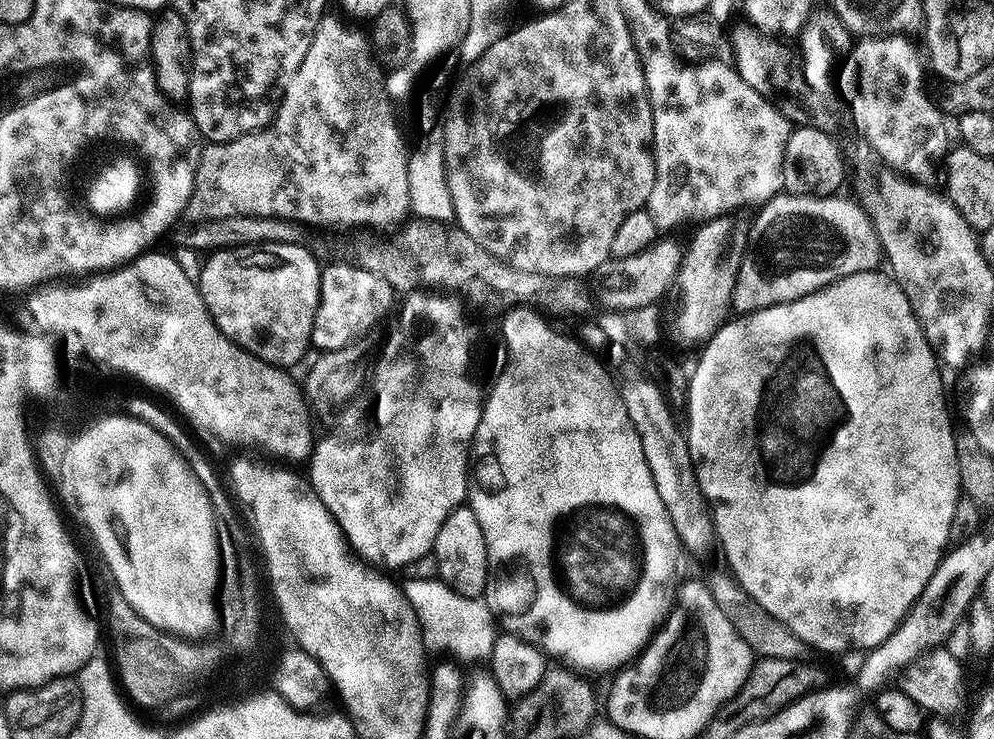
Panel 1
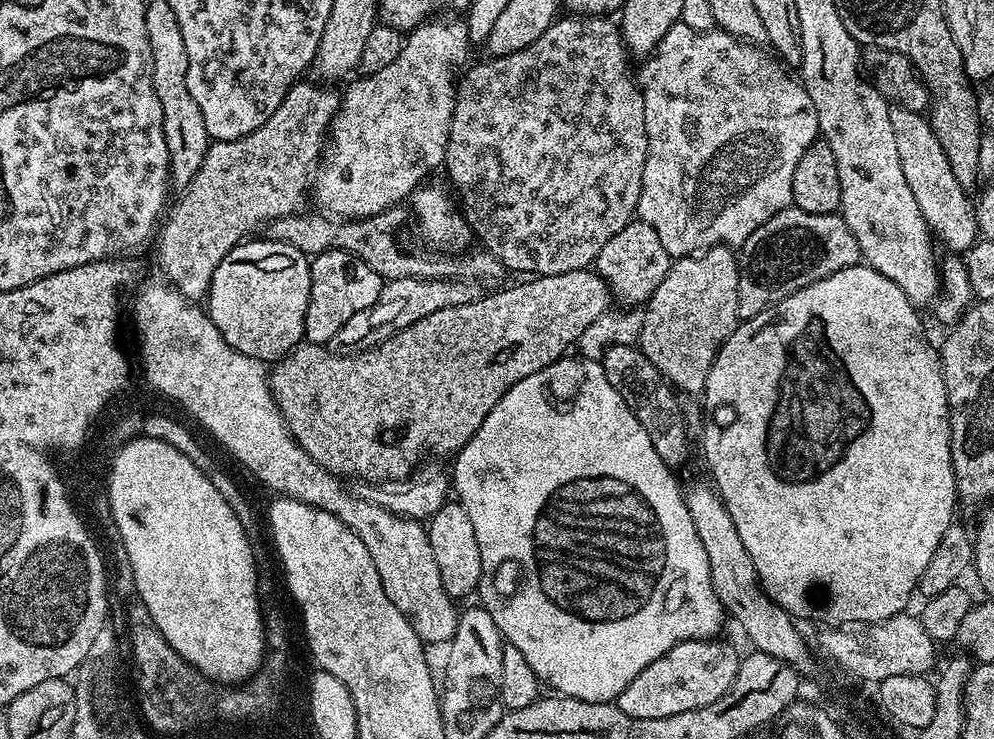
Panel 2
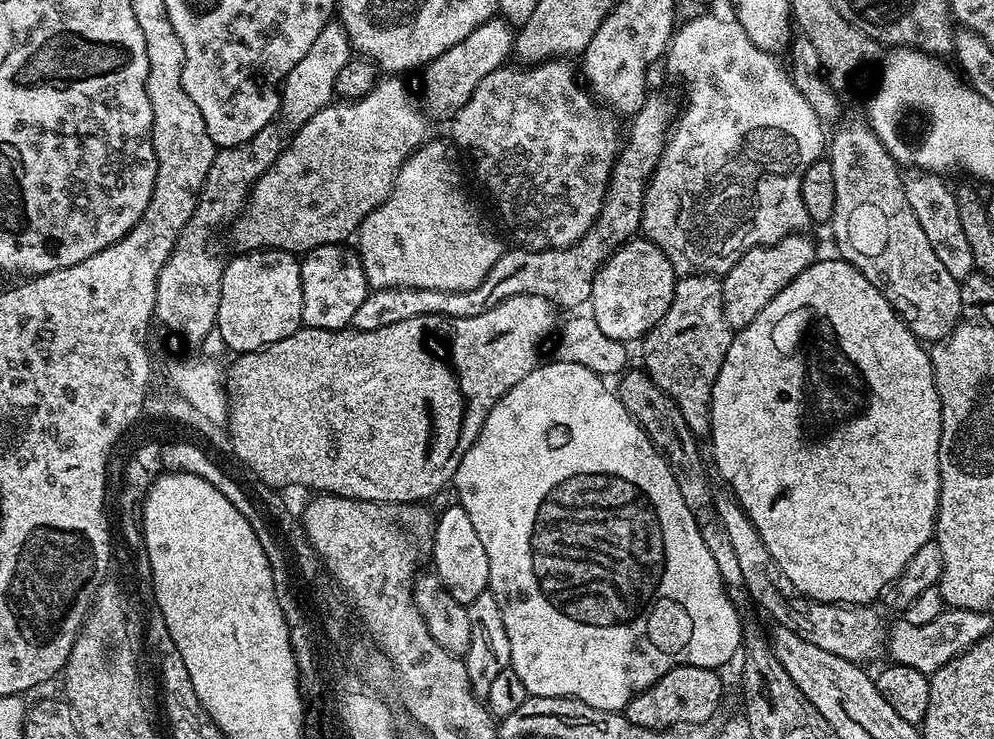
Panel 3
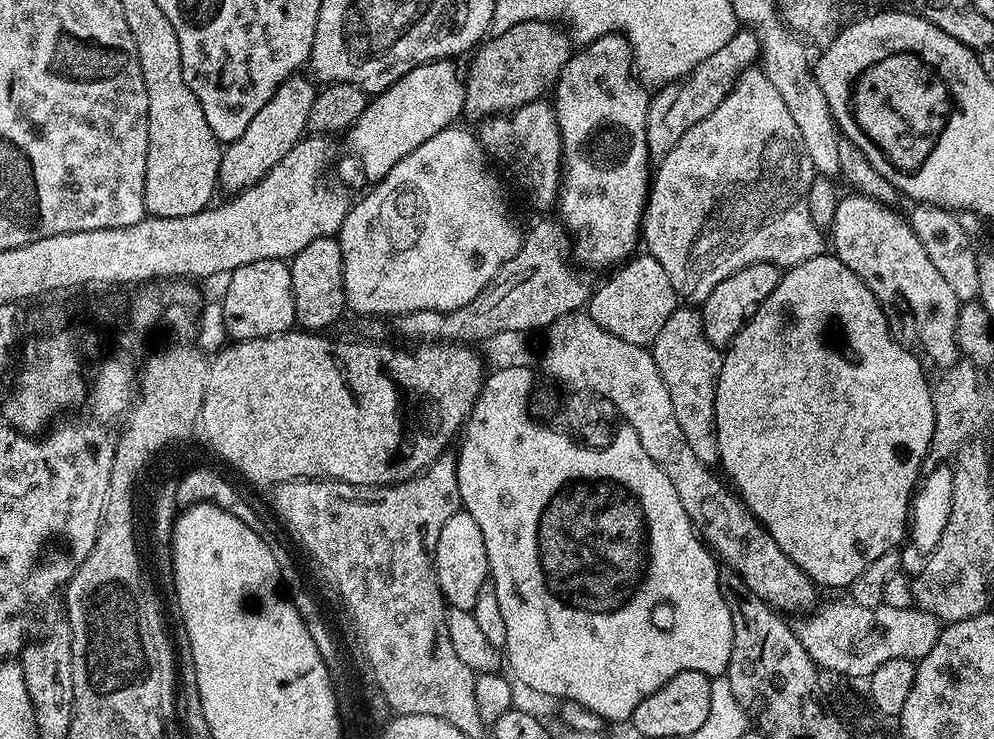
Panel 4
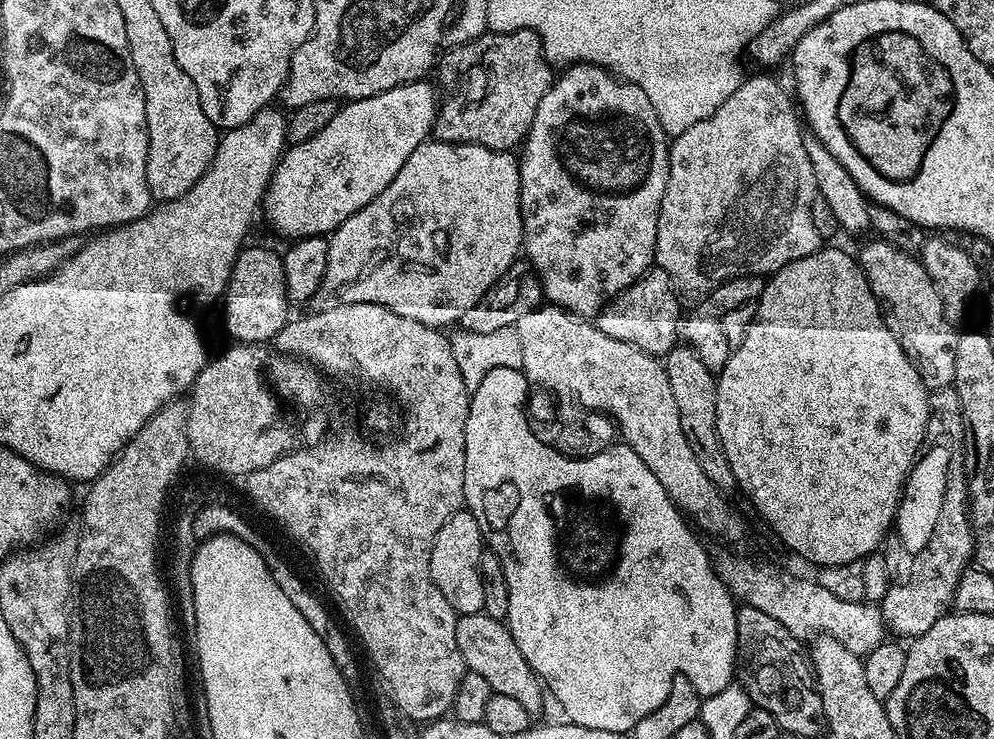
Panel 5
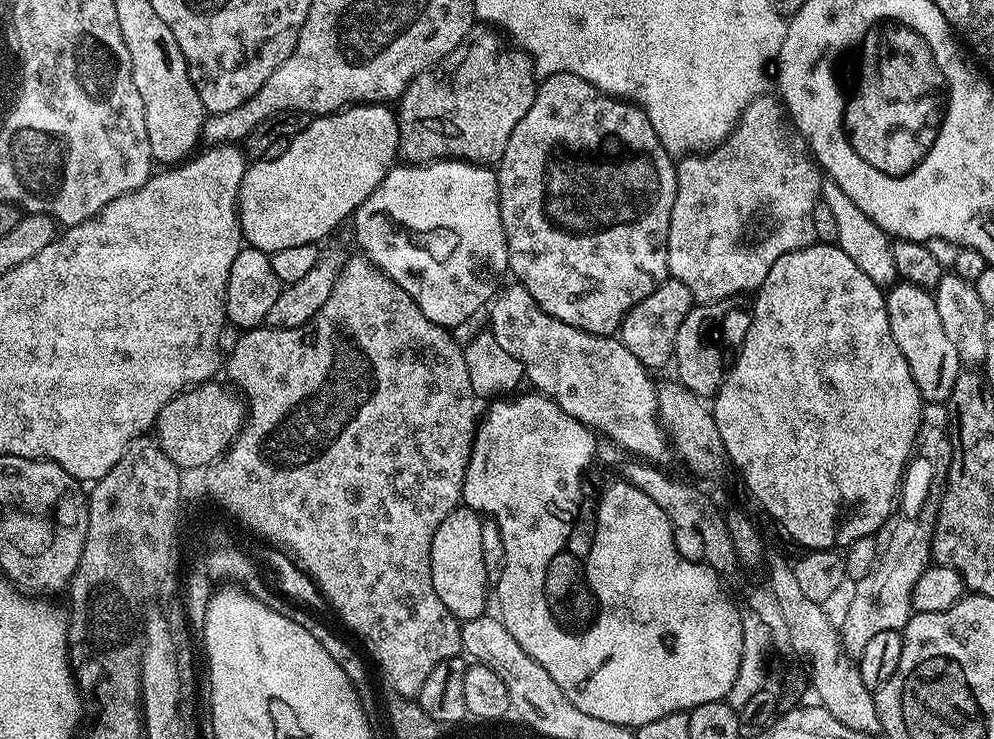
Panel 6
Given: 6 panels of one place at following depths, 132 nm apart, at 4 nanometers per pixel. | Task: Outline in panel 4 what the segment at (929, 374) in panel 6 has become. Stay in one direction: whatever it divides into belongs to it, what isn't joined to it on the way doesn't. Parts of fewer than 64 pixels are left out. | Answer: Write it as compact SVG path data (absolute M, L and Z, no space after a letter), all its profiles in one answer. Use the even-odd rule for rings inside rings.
M859 194L841 195L838 202L838 214L834 214L834 222L830 229L830 244L834 254L874 294L884 316L888 320L888 328L898 343L925 369L943 370L953 368L961 359L962 353L956 343L956 327L962 301L956 297L954 290L938 274L934 262L930 262L930 254L926 254L926 246L918 242L918 234L914 234L912 225L895 208L887 208L869 196Z

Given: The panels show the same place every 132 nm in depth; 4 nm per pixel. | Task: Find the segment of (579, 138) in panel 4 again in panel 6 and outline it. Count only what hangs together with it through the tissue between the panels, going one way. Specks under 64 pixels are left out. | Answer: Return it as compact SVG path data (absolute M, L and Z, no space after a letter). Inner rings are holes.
M554 74L543 77L534 94L534 102L530 102L530 110L526 110L522 122L514 126L510 142L506 142L506 150L496 172L496 181L502 210L502 230L506 230L511 275L516 275L513 277L529 292L534 302L538 302L538 306L546 310L546 314L590 334L610 336L619 333L620 324L629 310L638 306L638 302L642 302L646 294L654 294L654 290L658 290L663 280L669 279L668 231L670 210L674 210L676 197L676 164L662 146L658 134L654 134L650 118L646 118L646 114L637 104L618 100L615 96L607 96L602 90L590 86L586 78L578 78L578 74Z

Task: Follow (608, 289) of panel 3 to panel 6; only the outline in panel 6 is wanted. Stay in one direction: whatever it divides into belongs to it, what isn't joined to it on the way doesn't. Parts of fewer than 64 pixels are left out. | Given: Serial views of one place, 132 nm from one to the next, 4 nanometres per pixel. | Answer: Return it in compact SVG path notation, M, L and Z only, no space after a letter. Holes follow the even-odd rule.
M674 279L663 280L654 290L654 294L646 294L638 306L634 306L626 314L626 318L620 324L618 339L642 362L645 368L657 370L664 363L673 359L672 351L674 350L674 338L678 338L678 326L682 326L682 318L694 306L694 301L690 290L682 286L682 282Z

